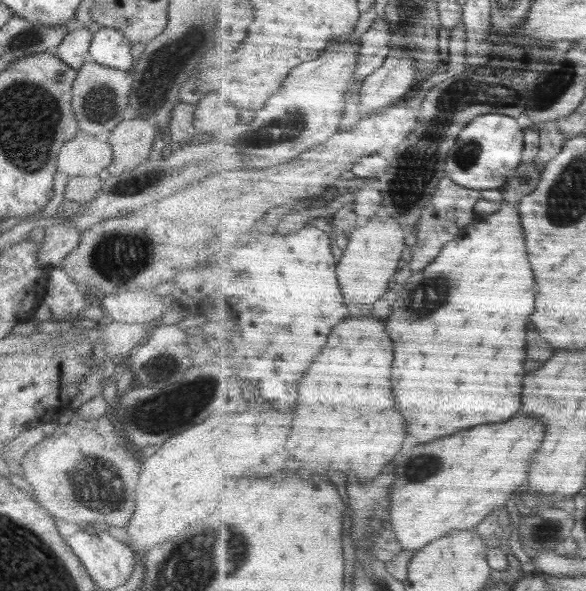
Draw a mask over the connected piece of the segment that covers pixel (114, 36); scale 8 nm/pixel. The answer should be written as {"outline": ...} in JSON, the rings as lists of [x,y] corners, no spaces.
{"outline":[[[101,27],[98,32],[92,34],[90,57],[101,65],[128,72],[135,64],[131,46],[121,31]]]}

